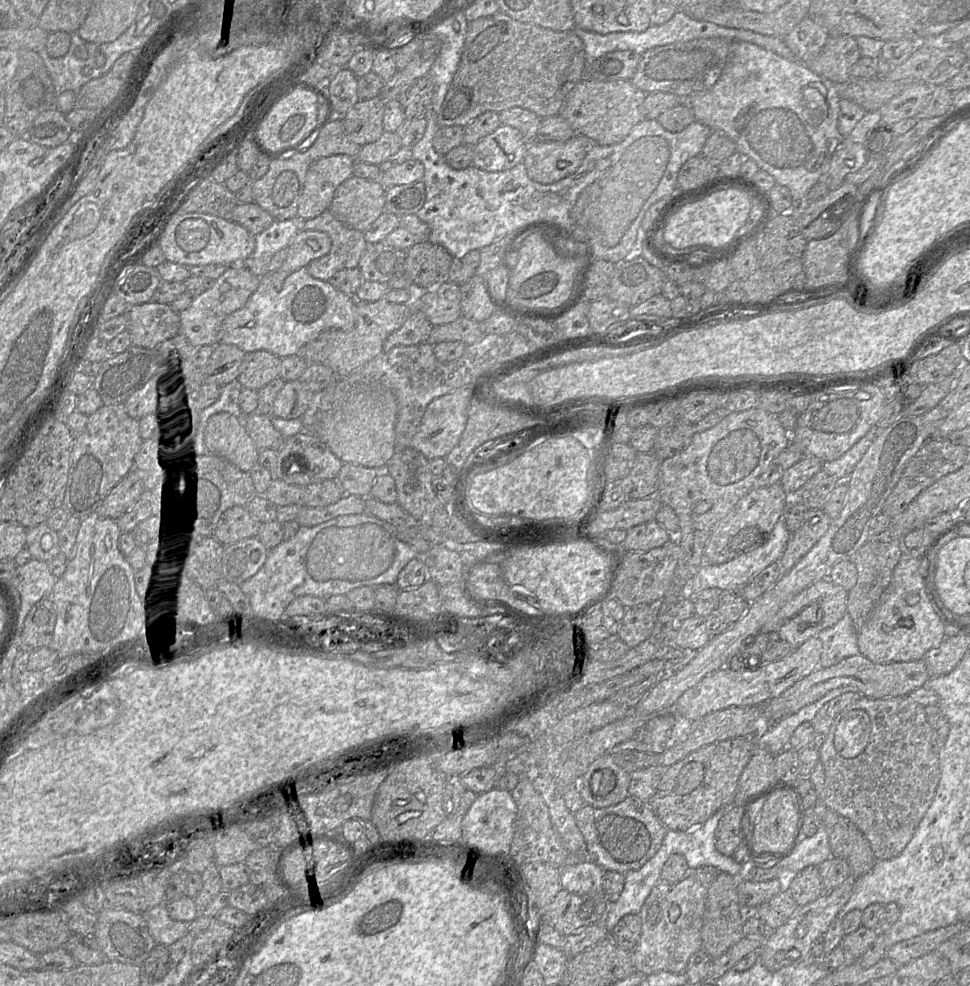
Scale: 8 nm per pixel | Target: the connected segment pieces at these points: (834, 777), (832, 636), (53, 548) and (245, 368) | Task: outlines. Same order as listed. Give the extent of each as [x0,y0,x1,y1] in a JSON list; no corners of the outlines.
[[819,695,940,860],[816,612,860,668],[26,523,60,562],[236,350,281,392]]

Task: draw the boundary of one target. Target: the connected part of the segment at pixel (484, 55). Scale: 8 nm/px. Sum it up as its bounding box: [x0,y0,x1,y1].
[437,11,585,127]

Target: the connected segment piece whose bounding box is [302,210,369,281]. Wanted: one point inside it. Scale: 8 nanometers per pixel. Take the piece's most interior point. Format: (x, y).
(348, 245)

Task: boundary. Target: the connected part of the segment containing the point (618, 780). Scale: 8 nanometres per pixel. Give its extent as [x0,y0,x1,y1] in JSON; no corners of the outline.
[578,755,630,808]

